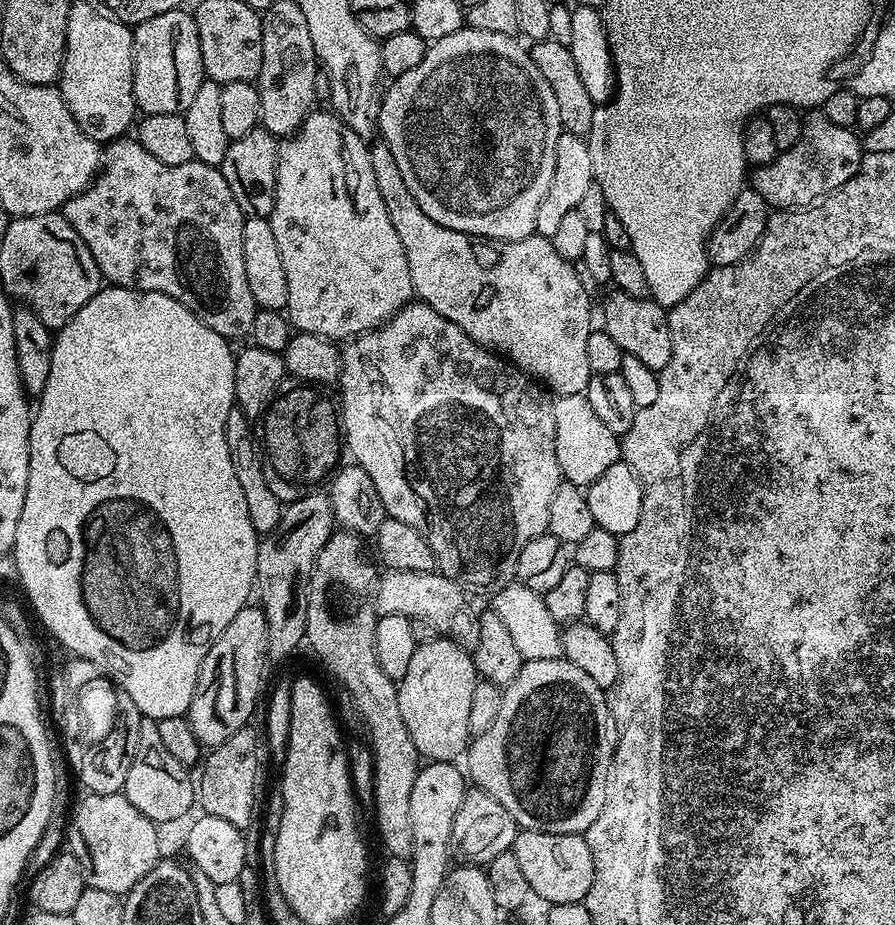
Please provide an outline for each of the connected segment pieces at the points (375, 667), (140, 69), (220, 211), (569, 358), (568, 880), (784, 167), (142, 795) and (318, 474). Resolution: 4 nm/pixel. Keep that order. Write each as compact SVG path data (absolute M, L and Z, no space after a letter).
M347 530L333 531L332 536L326 542L326 546L322 546L322 550L316 555L316 564L306 577L306 591L308 593L308 609L306 610L306 633L307 647L312 647L316 651L316 656L332 671L332 676L352 695L352 700L356 703L356 708L360 711L360 716L364 719L364 724L368 727L368 736L372 739L372 808L376 811L376 832L380 835L380 840L384 843L384 848L396 858L411 857L414 850L414 826L410 826L410 794L414 791L414 780L422 767L422 757L416 753L414 742L410 738L410 730L406 730L406 722L402 722L402 709L398 707L398 684L397 681L391 680L386 674L386 670L382 670L382 666L378 660L378 650L376 649L376 622L378 613L376 610L376 590L378 587L378 571L377 565L368 561L368 556L364 553L365 541L357 536L354 532Z
M183 7L158 14L146 22L132 28L134 38L134 98L137 109L144 116L150 114L183 114L194 102L198 86L206 79L202 66L202 46L198 46L198 26L191 11L184 12Z
M121 138L111 141L103 149L102 167L95 180L79 192L74 198L66 201L62 214L74 230L78 230L78 238L90 246L90 254L94 254L94 262L98 262L98 270L101 277L109 285L118 288L133 288L143 292L157 292L174 298L174 302L182 302L186 310L190 310L210 330L214 330L219 336L233 338L232 336L247 337L254 326L254 318L257 314L254 294L250 294L250 286L246 286L246 262L242 262L242 226L246 219L244 211L234 202L234 194L230 194L230 186L226 186L226 178L220 173L219 167L214 164L204 164L193 158L190 162L182 162L182 166L166 166L166 162L158 162L150 150L146 150L135 138Z
M383 142L376 143L370 148L374 182L378 182L378 194L382 194L382 202L386 202L386 214L390 214L390 223L406 250L415 299L438 310L442 318L454 322L454 326L458 326L474 342L499 354L509 364L516 365L549 393L557 397L585 395L594 374L586 359L586 338L594 331L594 324L592 304L584 289L585 281L579 271L576 273L572 269L575 268L573 261L564 260L546 236L533 234L521 240L474 239L465 232L438 226L438 222L429 218L422 206L414 202L414 194L410 194L410 186L406 186L402 179L402 170L398 170L394 154L390 154L390 146Z
M520 830L510 851L518 858L526 882L530 882L532 896L541 896L545 905L581 903L594 882L594 858L583 835Z
M812 110L804 116L802 138L798 138L790 150L777 154L774 162L755 169L750 176L750 186L758 190L773 209L807 208L854 178L861 159L861 137L851 128L834 126L824 111Z
M141 719L138 746L134 750L134 758L130 762L130 770L122 789L124 797L134 802L134 807L142 810L142 814L146 814L146 818L150 818L158 826L164 826L171 820L180 820L191 810L192 804L194 808L198 800L194 776L188 772L191 772L189 765L176 761L166 751L166 746L158 735L156 721Z
M292 386L296 388L292 388L287 392L287 390L281 391L279 395L277 395L276 399L273 400L271 406L269 406L267 412L264 413L262 417L262 425L264 424L264 436L262 432L262 444L266 451L267 461L270 463L270 468L273 473L277 472L278 475L281 476L284 480L289 480L292 484L312 484L308 486L316 486L319 480L327 481L329 477L333 475L334 469L341 463L340 460L340 452L342 456L342 416L338 411L338 404L335 399L332 400L327 396L327 391L321 390L316 386Z

